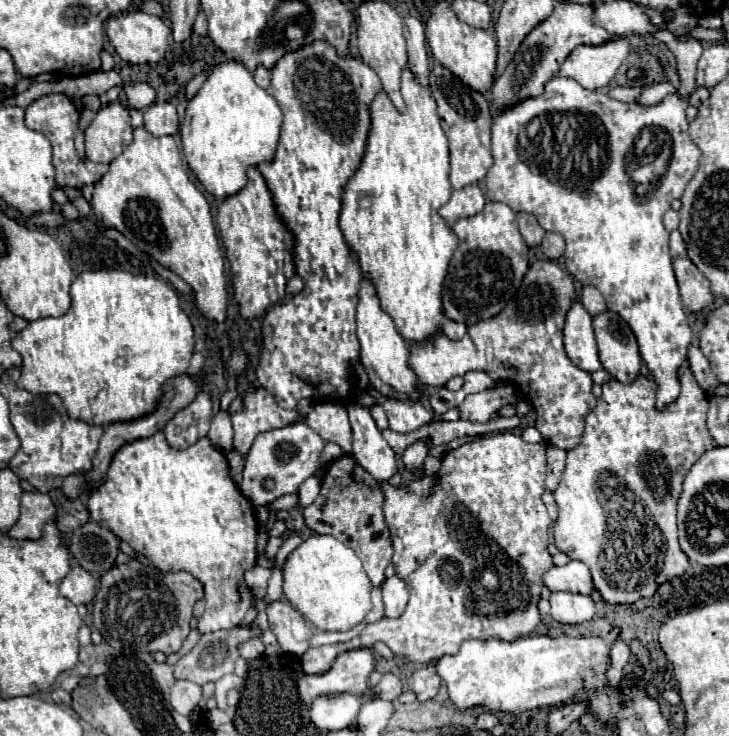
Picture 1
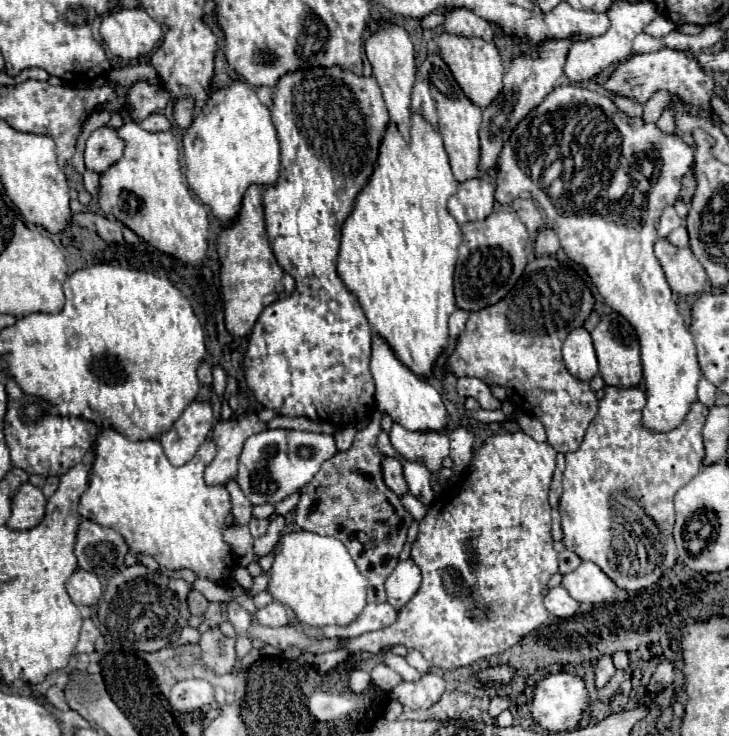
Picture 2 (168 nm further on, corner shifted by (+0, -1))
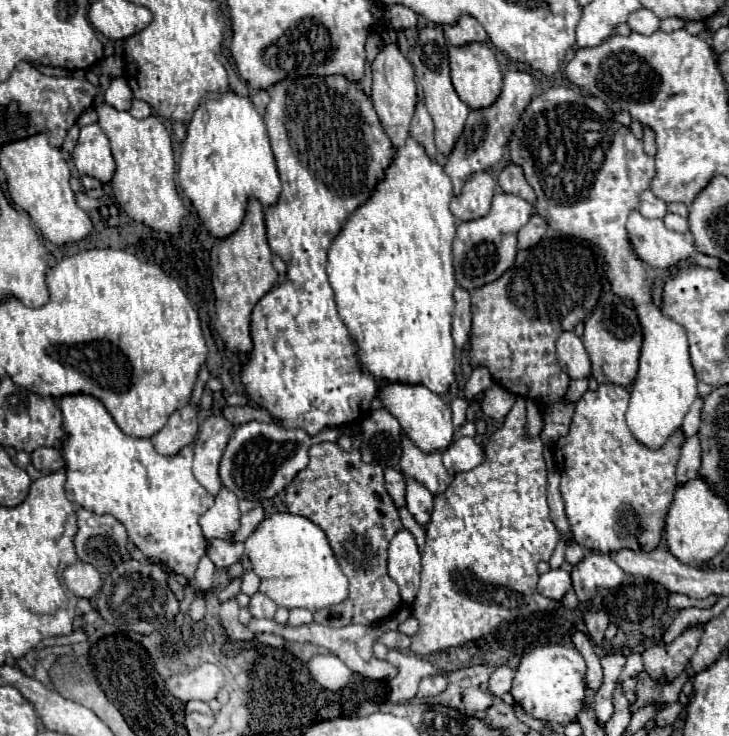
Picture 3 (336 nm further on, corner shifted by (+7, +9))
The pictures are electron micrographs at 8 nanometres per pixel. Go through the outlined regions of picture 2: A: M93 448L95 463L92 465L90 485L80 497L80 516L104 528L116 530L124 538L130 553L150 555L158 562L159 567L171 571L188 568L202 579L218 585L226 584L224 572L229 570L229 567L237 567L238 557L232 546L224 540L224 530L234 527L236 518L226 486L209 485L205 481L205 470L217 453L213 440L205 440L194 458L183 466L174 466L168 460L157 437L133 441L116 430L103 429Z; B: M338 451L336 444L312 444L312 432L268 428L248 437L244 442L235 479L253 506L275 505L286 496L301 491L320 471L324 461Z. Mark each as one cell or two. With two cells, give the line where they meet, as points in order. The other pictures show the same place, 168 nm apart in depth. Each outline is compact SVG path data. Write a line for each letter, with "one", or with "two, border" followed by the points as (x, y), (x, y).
A: one
B: one

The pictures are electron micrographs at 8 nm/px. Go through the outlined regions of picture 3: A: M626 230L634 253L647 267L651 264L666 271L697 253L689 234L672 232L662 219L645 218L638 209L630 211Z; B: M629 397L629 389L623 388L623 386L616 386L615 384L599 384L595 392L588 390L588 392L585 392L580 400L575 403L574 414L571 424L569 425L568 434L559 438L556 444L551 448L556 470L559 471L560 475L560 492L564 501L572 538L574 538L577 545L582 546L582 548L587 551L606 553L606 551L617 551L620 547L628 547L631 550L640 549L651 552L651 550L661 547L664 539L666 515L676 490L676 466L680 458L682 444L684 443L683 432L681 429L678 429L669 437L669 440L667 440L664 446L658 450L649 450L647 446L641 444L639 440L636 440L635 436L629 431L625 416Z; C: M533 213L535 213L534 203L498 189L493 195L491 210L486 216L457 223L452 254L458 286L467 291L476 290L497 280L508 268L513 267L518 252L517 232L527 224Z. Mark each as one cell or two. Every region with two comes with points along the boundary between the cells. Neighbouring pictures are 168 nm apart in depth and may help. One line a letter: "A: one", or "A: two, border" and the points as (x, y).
A: one
B: one
C: one

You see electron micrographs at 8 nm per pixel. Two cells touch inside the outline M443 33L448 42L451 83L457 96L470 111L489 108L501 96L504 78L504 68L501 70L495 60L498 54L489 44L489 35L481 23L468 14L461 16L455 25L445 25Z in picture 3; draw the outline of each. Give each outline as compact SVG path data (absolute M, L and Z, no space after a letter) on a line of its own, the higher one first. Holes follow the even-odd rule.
M465 14L455 25L445 25L443 33L450 46L466 46L471 43L489 43L490 38L481 23Z
M477 42L458 47L448 45L448 50L451 83L460 100L469 106L470 111L493 105L501 96L504 78L504 68L501 70L495 60L497 52L489 43Z

